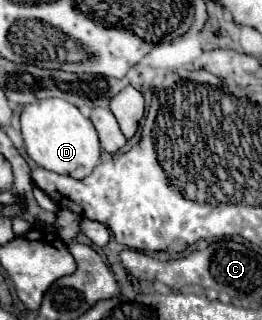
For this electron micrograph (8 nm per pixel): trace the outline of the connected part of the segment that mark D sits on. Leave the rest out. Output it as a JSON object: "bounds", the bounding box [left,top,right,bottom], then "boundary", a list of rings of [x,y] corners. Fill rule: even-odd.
{"bounds":[20,98,100,178],"boundary":[[[48,98],[38,100],[28,106],[24,106],[20,114],[20,126],[22,126],[22,138],[26,144],[28,156],[40,166],[56,174],[64,174],[70,178],[86,178],[92,174],[92,170],[100,162],[100,140],[96,134],[94,124],[84,118],[80,112],[90,119],[92,110],[80,110],[68,100],[60,98]],[[79,109],[79,110],[78,110]]]}

